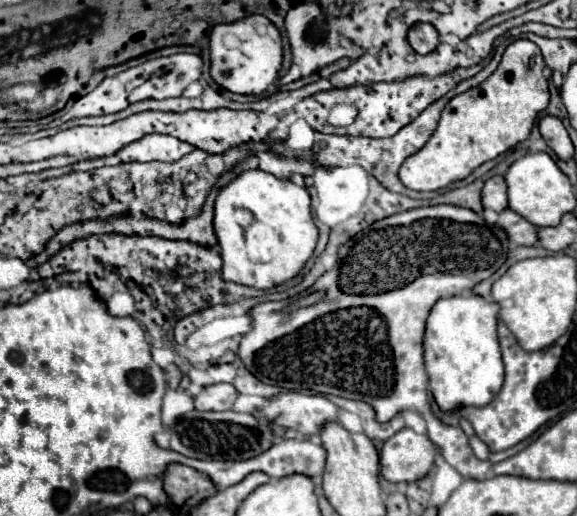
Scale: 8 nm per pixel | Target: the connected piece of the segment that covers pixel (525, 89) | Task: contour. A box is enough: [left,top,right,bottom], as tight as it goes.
[400,38,548,192]

